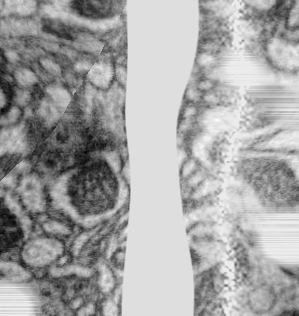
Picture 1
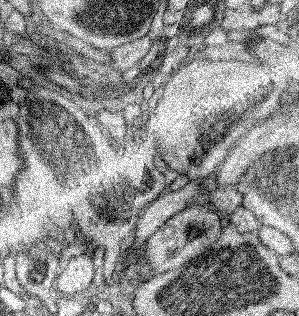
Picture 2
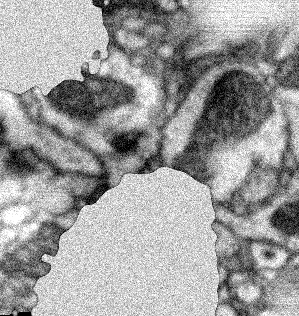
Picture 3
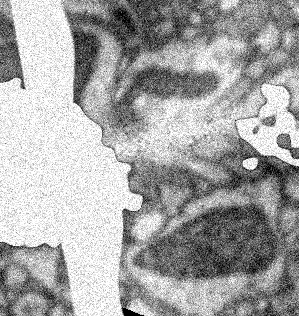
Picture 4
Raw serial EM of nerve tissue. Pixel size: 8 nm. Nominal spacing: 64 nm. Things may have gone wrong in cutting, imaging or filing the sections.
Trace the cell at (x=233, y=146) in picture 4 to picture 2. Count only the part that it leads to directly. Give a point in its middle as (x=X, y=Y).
(x=228, y=201)

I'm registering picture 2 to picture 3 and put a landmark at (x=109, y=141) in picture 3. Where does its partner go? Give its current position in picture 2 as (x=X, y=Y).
(x=200, y=154)

